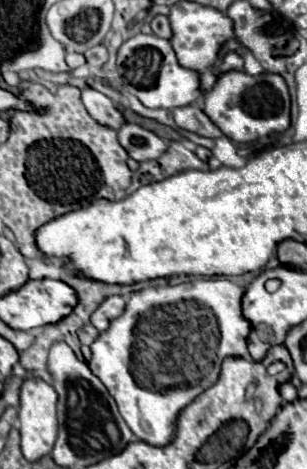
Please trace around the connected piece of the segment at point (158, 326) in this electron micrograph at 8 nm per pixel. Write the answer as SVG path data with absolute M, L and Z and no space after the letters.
M195 279L195 281L187 281L187 283L179 283L179 285L161 285L161 287L145 287L141 291L133 291L129 295L127 307L123 311L123 315L119 315L117 319L113 319L109 323L109 327L105 331L99 333L99 337L91 343L91 361L89 361L89 369L101 379L101 383L107 387L109 395L115 399L119 413L123 415L125 423L129 425L129 429L135 433L137 439L151 443L151 445L167 445L173 439L173 429L175 429L175 421L177 421L177 413L189 405L189 401L193 401L201 391L207 389L207 385L213 385L219 377L221 371L221 363L225 357L241 357L241 359L251 359L249 351L247 351L247 337L251 331L251 323L245 319L243 311L241 311L241 299L243 299L245 287L231 281L231 279Z

